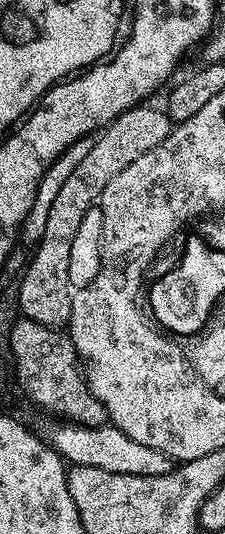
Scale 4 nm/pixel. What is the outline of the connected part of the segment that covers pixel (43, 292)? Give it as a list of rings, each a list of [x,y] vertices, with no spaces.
[[[145,102],[135,108],[126,110],[117,116],[107,128],[96,136],[94,146],[90,146],[90,154],[78,162],[74,174],[62,182],[62,190],[54,198],[50,206],[50,215],[46,218],[46,230],[42,230],[42,238],[35,245],[36,253],[28,264],[20,281],[20,316],[25,320],[33,320],[47,328],[63,329],[70,318],[72,305],[72,251],[76,248],[76,235],[94,205],[99,201],[102,190],[130,162],[142,158],[146,150],[154,150],[158,142],[166,142],[174,127],[163,107],[151,108]]]

